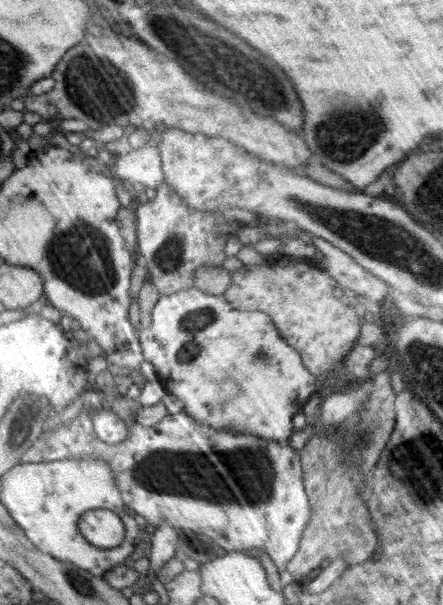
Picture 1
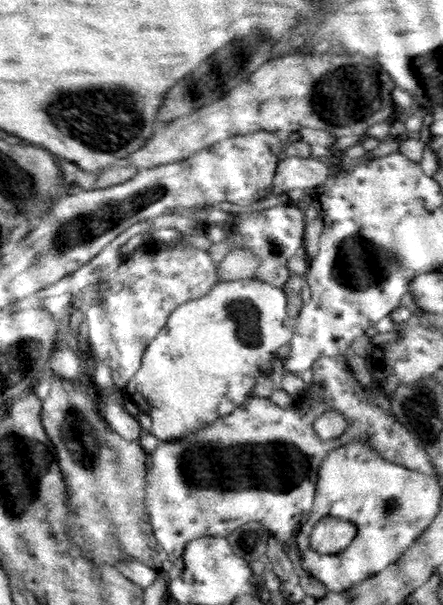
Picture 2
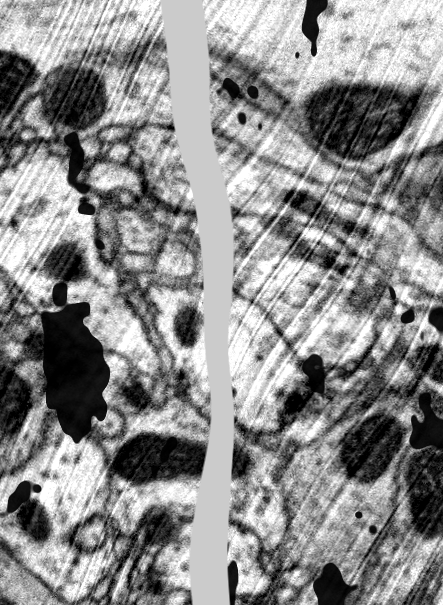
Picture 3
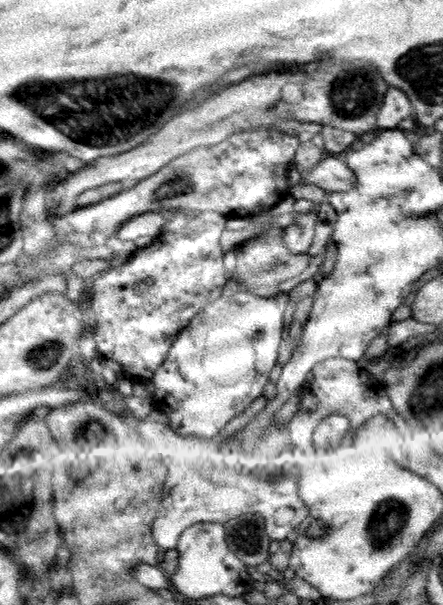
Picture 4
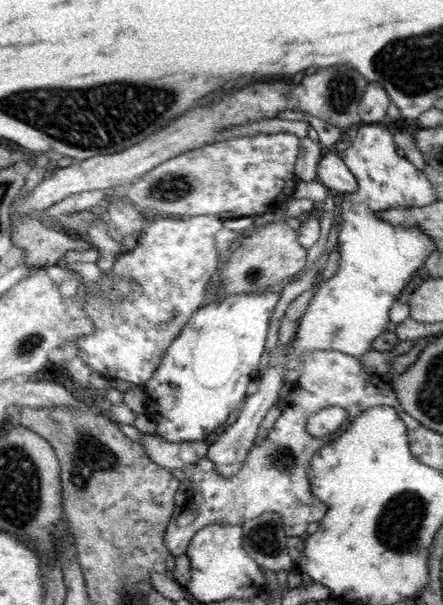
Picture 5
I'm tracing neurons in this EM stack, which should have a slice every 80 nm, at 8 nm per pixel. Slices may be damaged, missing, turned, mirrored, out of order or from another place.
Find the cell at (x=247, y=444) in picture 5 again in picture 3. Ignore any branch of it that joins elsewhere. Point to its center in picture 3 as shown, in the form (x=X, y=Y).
(x=37, y=226)

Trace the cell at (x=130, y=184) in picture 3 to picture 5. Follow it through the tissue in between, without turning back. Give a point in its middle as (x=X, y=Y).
(x=331, y=172)

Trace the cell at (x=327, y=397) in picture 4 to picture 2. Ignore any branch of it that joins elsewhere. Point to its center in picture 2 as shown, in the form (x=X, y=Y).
(x=263, y=463)

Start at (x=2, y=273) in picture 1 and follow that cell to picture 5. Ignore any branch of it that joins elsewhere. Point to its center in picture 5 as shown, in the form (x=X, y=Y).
(x=437, y=299)

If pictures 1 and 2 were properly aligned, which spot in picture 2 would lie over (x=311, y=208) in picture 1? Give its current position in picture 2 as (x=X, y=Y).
(x=141, y=200)

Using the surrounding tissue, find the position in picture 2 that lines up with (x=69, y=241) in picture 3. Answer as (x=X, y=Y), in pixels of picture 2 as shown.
(x=348, y=238)

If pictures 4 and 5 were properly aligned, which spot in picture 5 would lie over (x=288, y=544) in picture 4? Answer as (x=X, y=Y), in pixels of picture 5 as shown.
(x=305, y=543)

